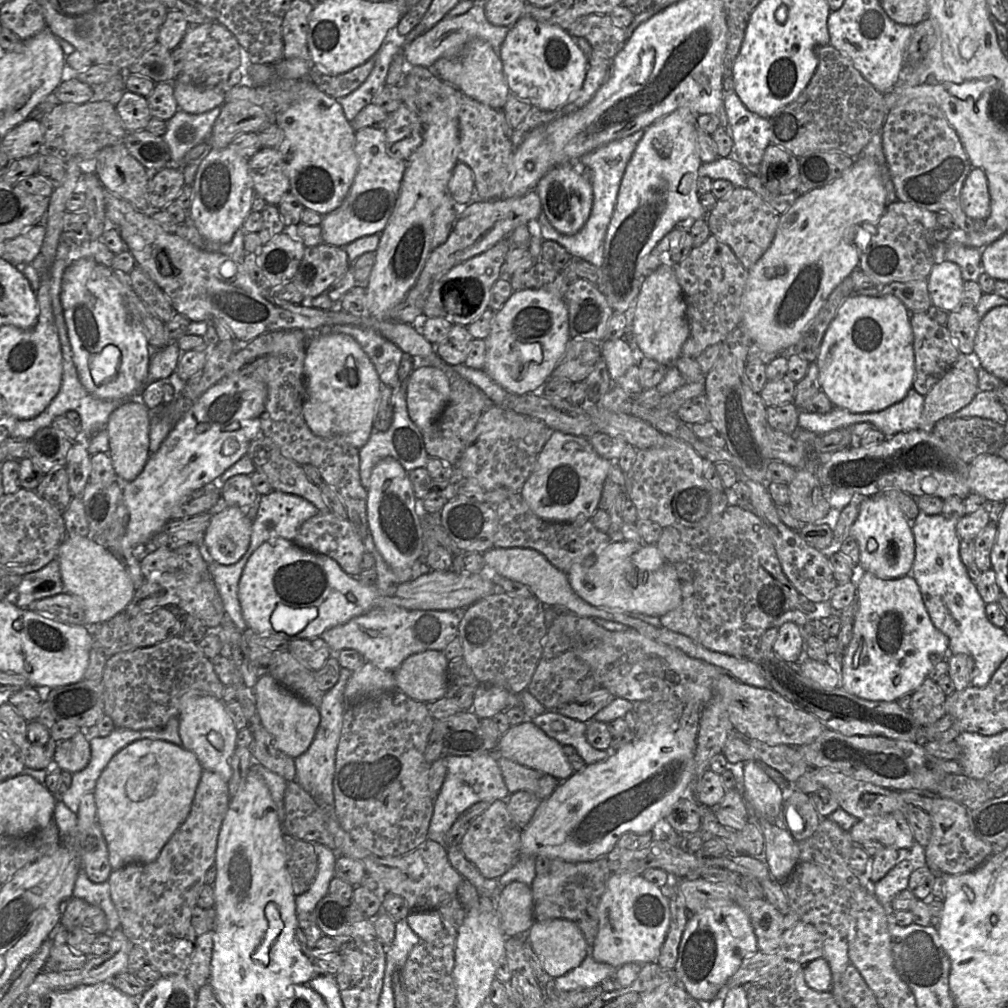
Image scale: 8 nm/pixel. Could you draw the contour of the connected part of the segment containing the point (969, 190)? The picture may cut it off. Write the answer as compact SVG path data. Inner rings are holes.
M973 167L961 190L963 211L973 220L985 220L990 214L990 193L985 172Z

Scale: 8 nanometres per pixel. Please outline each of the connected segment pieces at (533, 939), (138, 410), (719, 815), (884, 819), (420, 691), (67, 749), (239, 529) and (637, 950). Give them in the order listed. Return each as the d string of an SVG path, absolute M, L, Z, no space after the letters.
M567 919L535 921L527 933L527 941L552 979L579 966L588 955L583 933Z
M129 399L109 416L105 429L108 432L109 452L117 481L132 482L143 471L149 457L150 410L139 400Z
M735 788L725 791L724 797L712 809L718 823L728 829L739 831L749 822L748 805Z
M900 812L870 816L860 820L849 830L855 843L876 840L885 847L910 849L914 835L906 816Z
M442 651L409 656L393 672L396 691L423 703L443 698L447 691L448 662Z
M82 730L72 738L58 742L53 758L54 767L72 774L83 770L91 758L90 738L86 730Z
M221 505L213 509L210 524L203 536L209 555L218 564L233 565L247 552L252 522L239 507Z
M613 872L597 908L598 933L591 949L592 958L618 968L629 962L654 963L665 940L670 912L661 889L641 875Z

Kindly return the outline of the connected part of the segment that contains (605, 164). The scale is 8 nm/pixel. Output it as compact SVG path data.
M641 129L625 138L612 141L596 150L585 154L580 161L594 172L592 182L593 205L590 216L582 229L573 235L558 232L542 212L537 220L530 222L529 228L538 231L543 240L553 240L563 246L575 259L585 260L601 268L604 261L605 237L616 206L621 181L637 144L642 139L645 129Z

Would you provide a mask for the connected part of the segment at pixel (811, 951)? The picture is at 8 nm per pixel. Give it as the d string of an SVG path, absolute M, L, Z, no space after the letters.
M798 921L783 931L777 953L785 960L795 961L804 967L823 957L822 937L812 924Z

